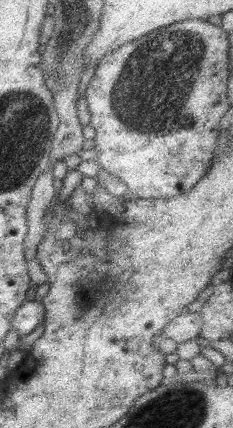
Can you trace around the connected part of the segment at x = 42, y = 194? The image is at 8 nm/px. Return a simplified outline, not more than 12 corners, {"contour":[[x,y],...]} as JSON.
{"contour":[[54,163],[40,174],[27,207],[26,259],[37,257],[44,211],[56,193]]}

